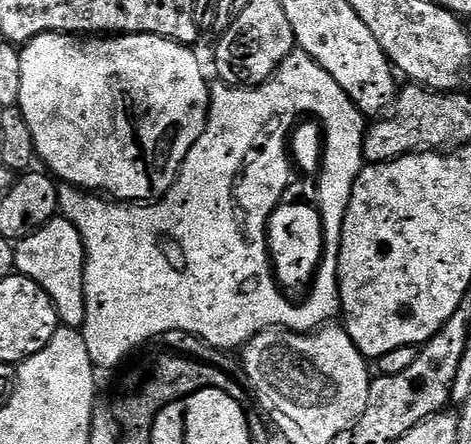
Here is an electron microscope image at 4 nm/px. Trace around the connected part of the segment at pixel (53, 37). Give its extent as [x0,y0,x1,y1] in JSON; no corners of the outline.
[19,33,209,201]

